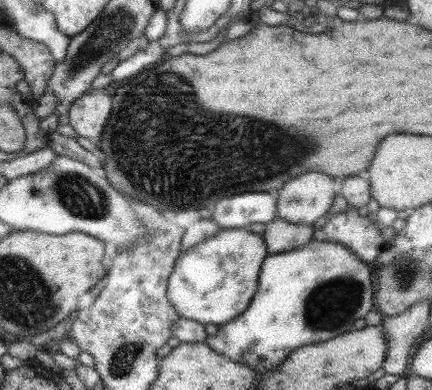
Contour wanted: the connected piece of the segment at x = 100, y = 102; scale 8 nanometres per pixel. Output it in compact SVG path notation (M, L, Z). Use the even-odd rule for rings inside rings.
M90 88L70 104L67 116L70 126L78 136L96 144L112 110L112 98L103 89Z

